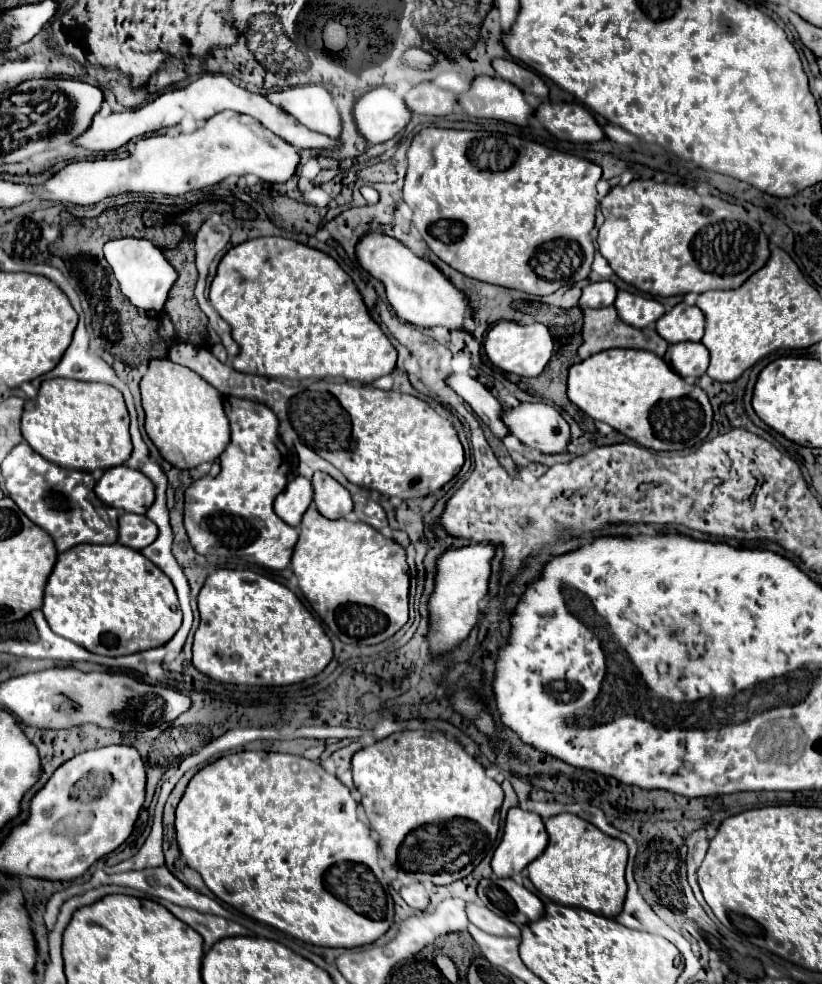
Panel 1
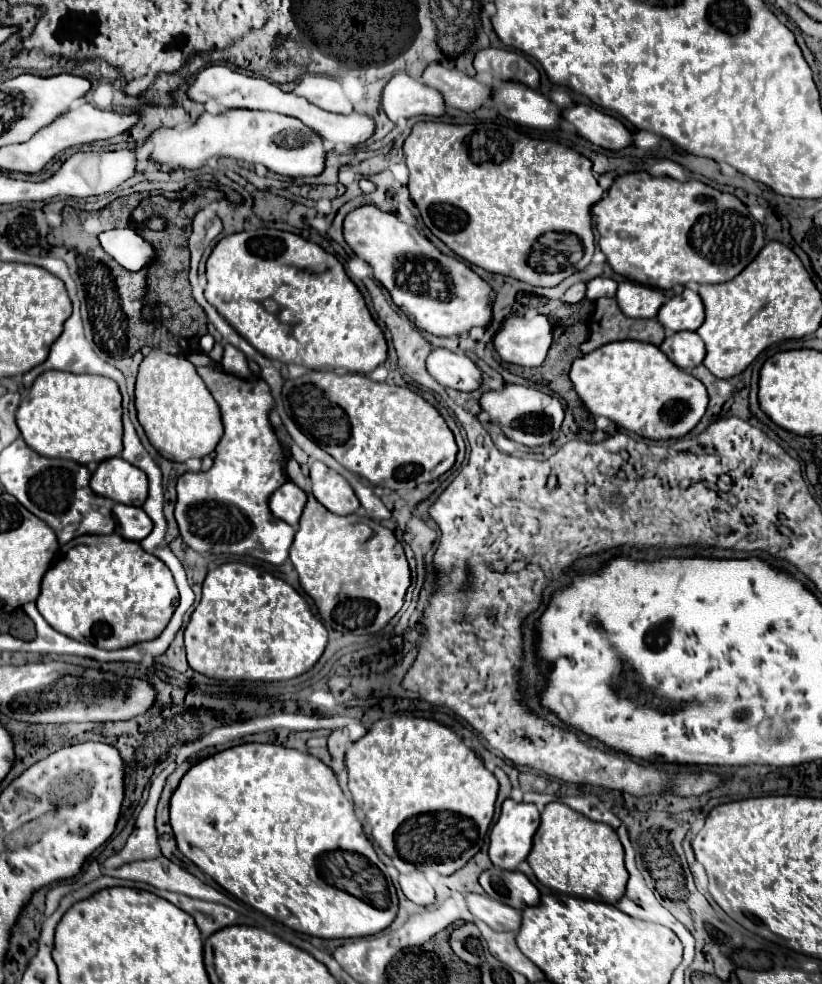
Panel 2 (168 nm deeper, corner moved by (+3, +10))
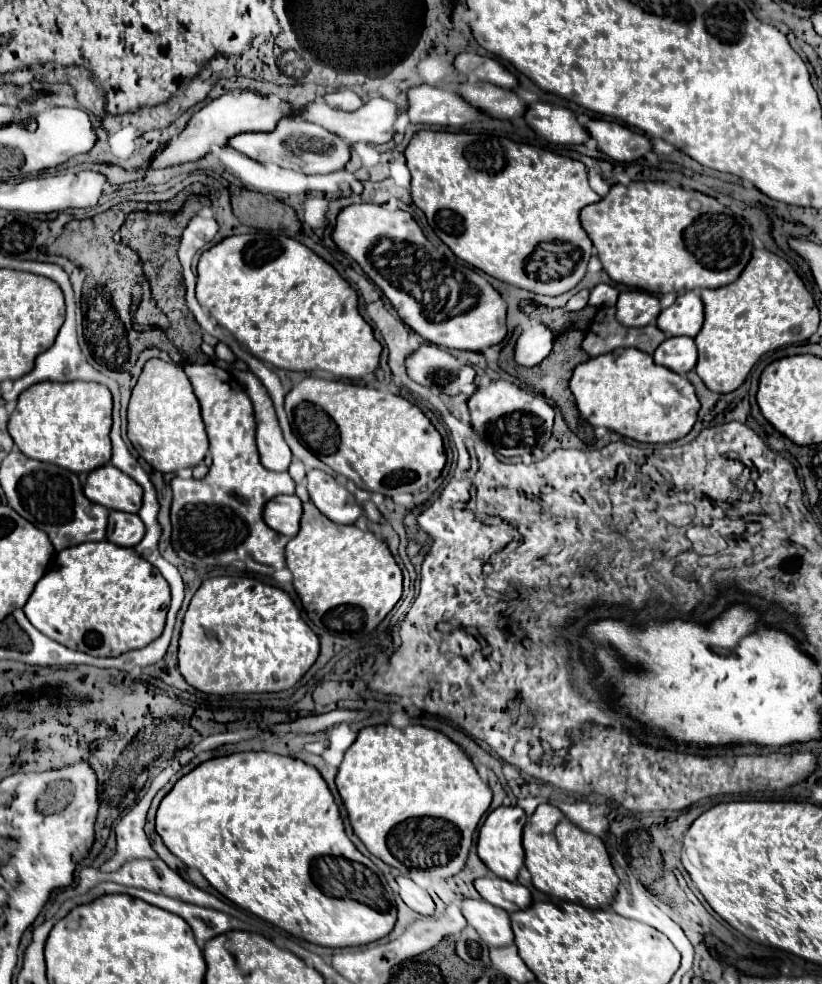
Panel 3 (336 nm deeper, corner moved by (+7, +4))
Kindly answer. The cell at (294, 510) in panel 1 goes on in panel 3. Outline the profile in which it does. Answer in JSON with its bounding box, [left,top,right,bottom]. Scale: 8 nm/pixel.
[263,495,301,537]

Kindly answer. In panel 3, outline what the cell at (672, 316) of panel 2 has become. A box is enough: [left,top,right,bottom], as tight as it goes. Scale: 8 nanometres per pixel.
[657,291,703,338]

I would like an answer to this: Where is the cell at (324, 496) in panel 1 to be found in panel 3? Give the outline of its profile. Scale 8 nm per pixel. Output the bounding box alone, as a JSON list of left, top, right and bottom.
[307,469,363,525]

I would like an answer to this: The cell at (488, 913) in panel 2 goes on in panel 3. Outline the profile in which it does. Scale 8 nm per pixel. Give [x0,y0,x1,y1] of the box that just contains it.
[461,899,513,947]

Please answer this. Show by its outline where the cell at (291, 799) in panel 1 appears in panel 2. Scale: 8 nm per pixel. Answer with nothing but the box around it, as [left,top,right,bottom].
[171,743,397,939]

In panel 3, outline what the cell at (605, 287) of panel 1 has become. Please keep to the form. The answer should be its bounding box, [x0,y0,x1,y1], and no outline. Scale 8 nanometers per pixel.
[589,283,619,307]

